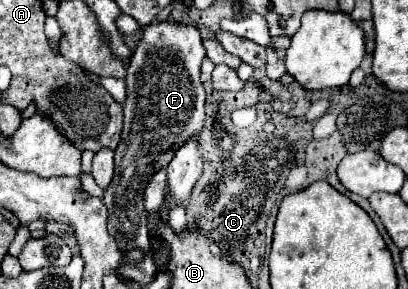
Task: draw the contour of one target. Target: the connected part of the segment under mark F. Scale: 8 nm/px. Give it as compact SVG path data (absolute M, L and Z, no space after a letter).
M151 22L143 26L141 38L133 50L129 68L127 68L127 100L123 104L125 122L121 132L121 142L115 150L115 176L109 188L105 190L105 206L109 210L109 234L117 238L121 250L129 252L133 248L149 248L149 228L147 228L147 214L143 208L143 192L147 188L149 178L167 168L173 160L177 148L189 140L189 136L199 136L205 120L205 90L201 84L201 62L205 58L203 38L197 26L189 22Z

